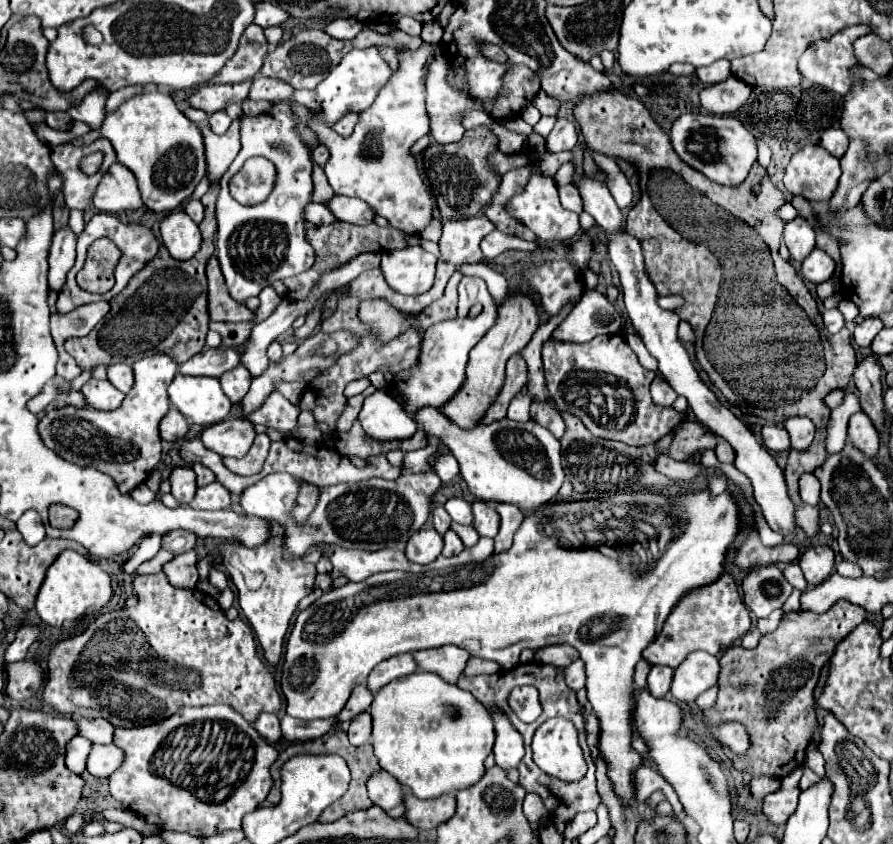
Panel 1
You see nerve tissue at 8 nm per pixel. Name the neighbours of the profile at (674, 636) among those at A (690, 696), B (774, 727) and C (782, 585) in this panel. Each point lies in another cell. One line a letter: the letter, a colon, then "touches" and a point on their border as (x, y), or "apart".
A: touches (696, 650)
B: touches (728, 648)
C: touches (743, 600)

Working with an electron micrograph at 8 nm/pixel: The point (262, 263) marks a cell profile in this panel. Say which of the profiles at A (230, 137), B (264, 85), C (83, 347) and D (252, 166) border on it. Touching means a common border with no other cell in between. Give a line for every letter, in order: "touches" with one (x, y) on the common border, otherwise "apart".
A: touches (237, 153)
B: touches (269, 100)
C: touches (215, 218)
D: touches (240, 168)

